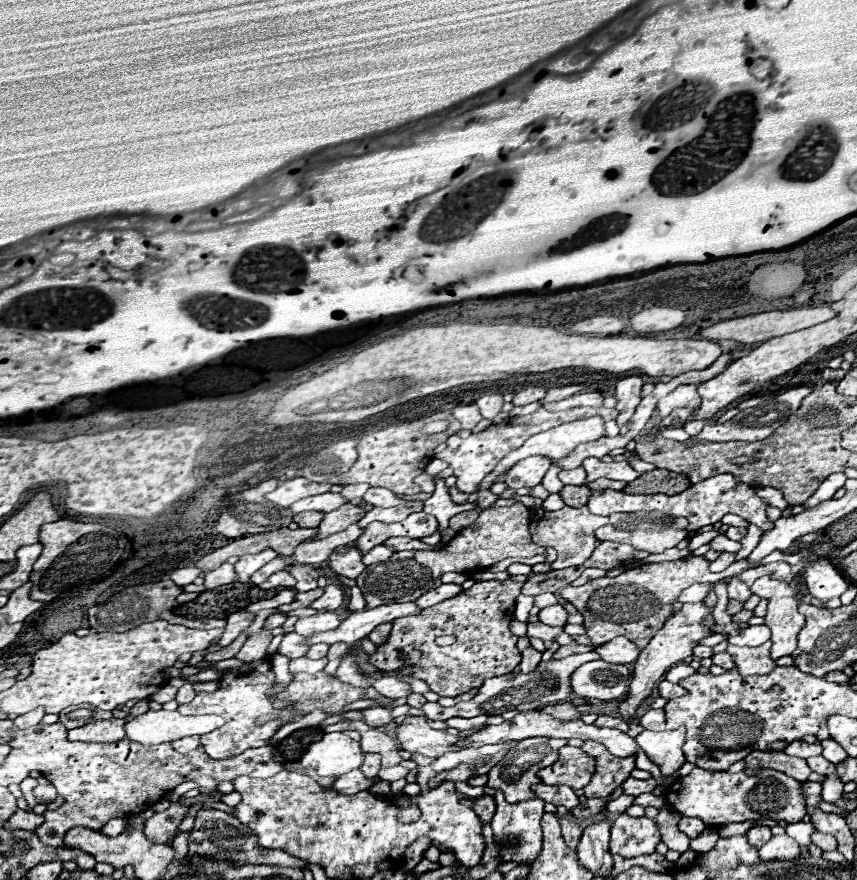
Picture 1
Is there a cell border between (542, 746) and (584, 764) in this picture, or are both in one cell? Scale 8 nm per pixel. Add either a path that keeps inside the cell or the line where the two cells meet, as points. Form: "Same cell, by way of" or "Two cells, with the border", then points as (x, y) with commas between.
Two cells, with the border (541, 782), (541, 779), (538, 777), (538, 771), (556, 763), (559, 759), (560, 749), (568, 744)

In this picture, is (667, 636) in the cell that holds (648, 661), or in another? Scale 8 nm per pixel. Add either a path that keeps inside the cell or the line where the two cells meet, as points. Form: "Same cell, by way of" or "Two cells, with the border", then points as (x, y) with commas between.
Same cell, by way of (656, 659)

